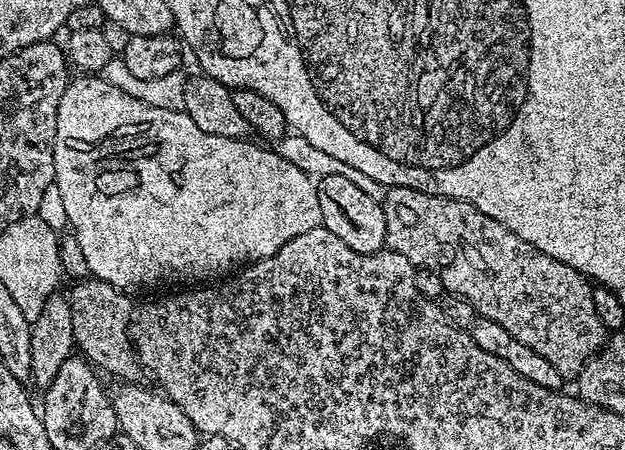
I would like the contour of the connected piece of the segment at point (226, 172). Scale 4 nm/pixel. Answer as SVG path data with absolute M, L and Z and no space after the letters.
M100 76L71 77L64 88L64 96L60 96L60 108L56 116L54 186L56 191L58 190L59 200L62 201L62 210L66 213L71 228L74 229L71 230L72 237L80 244L84 260L88 260L90 274L112 284L117 290L127 292L142 290L145 286L156 285L157 282L170 282L173 278L179 278L182 284L202 284L207 280L218 280L223 276L233 275L243 266L249 266L251 262L264 260L280 248L284 248L288 240L296 240L296 236L304 236L304 232L322 225L320 196L315 179L300 172L296 164L284 160L277 149L267 148L257 141L254 141L255 143L250 141L212 136L212 132L203 132L185 110L152 108L152 104L144 104L144 100L128 96L128 92L116 88L116 84L108 84L108 80Z

